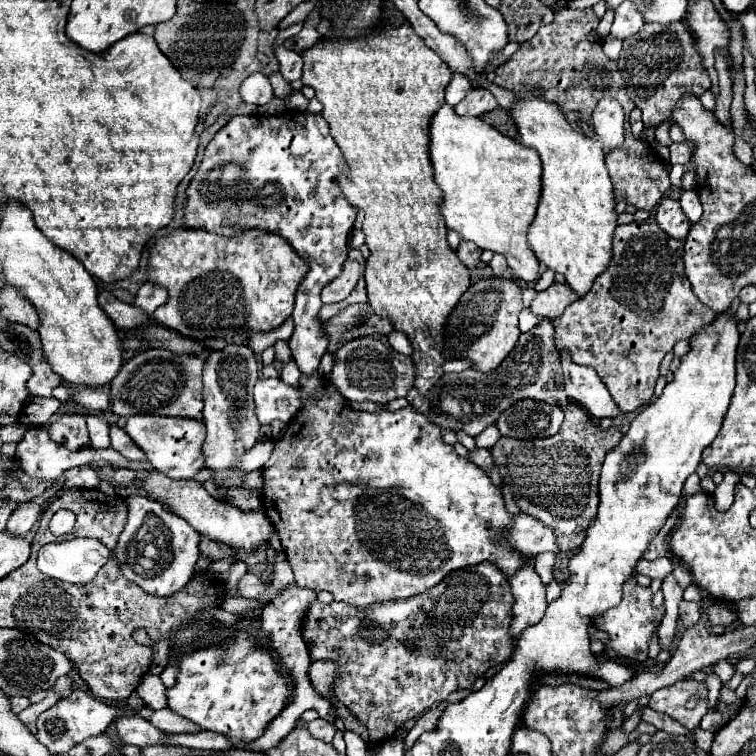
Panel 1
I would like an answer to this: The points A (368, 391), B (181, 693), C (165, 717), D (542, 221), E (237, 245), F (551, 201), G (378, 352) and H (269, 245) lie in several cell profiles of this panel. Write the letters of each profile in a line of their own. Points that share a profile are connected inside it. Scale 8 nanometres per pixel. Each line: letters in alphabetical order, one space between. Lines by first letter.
A G
B
C
D F
E H

